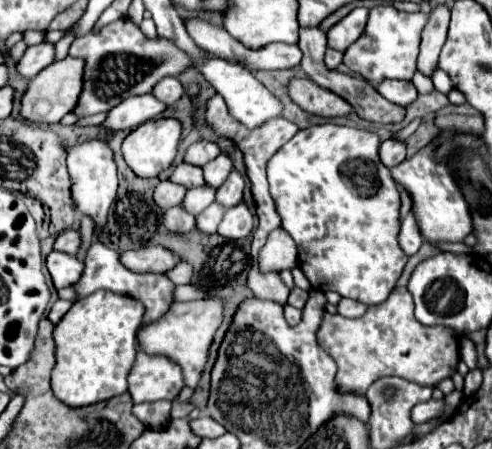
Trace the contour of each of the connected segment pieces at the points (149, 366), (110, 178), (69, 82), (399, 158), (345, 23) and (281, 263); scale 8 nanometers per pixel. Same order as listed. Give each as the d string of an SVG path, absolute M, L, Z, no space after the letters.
M136 347L136 363L128 375L128 391L134 403L168 399L174 401L184 387L178 363L162 355L148 355Z
M98 139L78 143L78 145L74 145L74 147L68 149L66 165L68 165L70 179L74 181L74 185L72 185L72 197L74 197L76 209L80 213L90 215L94 219L94 223L102 227L106 223L108 207L114 203L116 189L118 189L116 163L114 163L112 149L104 141L98 141Z
M66 57L62 61L54 61L46 69L42 69L28 85L28 91L22 97L20 115L32 123L58 123L66 113L74 109L78 103L78 93L82 93L82 71L84 61L78 57Z
M394 137L386 139L382 145L380 145L380 159L382 163L392 169L396 167L398 163L402 163L406 159L406 143L404 141L398 141Z
M356 7L352 9L344 19L340 19L332 29L328 29L328 47L336 51L346 51L364 31L368 19L368 9L366 7Z
M274 229L260 253L262 271L282 271L298 266L298 251L294 240L282 229Z

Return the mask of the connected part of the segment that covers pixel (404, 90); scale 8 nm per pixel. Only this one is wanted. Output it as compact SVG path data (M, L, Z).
M392 79L382 81L378 85L378 93L382 97L386 97L388 101L392 101L396 105L402 105L402 107L410 105L418 97L418 91L410 81L392 81Z

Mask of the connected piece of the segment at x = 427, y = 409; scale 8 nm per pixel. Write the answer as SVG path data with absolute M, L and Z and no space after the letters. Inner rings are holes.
M430 399L426 403L416 403L412 408L412 421L414 423L426 423L430 419L434 419L440 411L442 411L442 401L436 401L436 399Z

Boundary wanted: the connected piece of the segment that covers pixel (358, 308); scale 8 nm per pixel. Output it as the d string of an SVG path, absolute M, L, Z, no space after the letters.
M342 299L338 303L338 313L344 315L344 317L362 317L366 313L366 305L360 303L360 301L354 301L354 299Z

